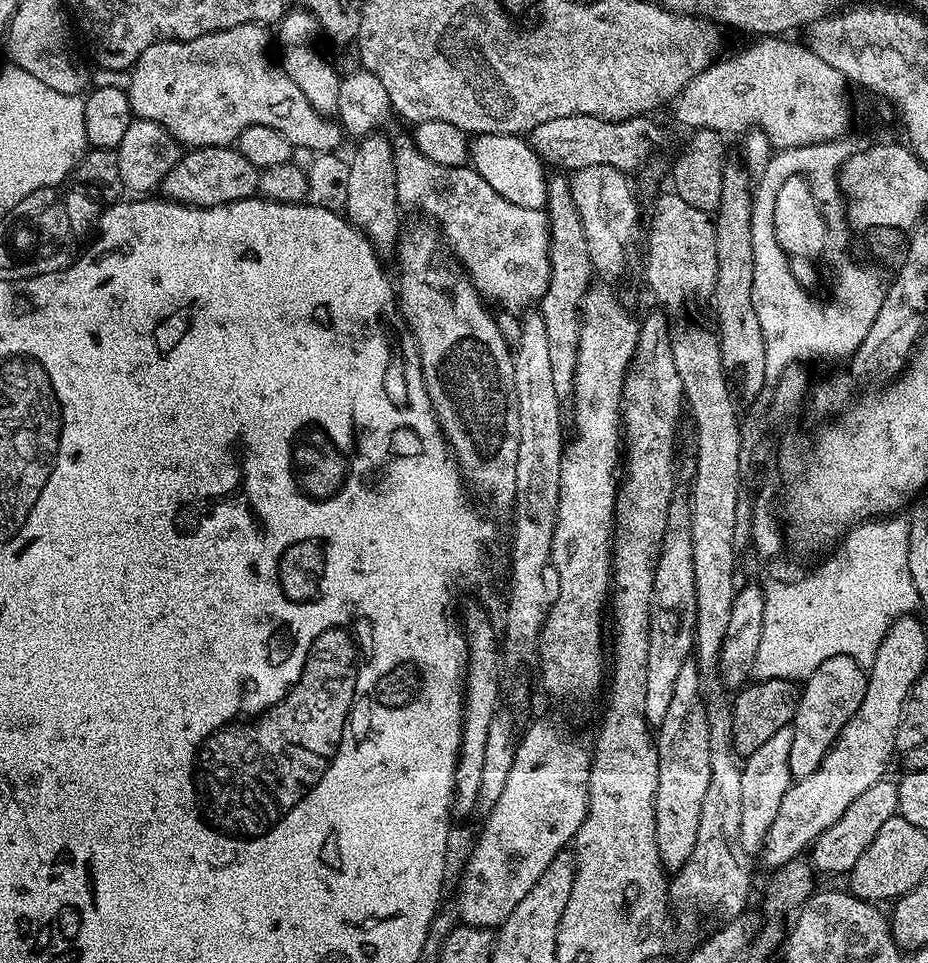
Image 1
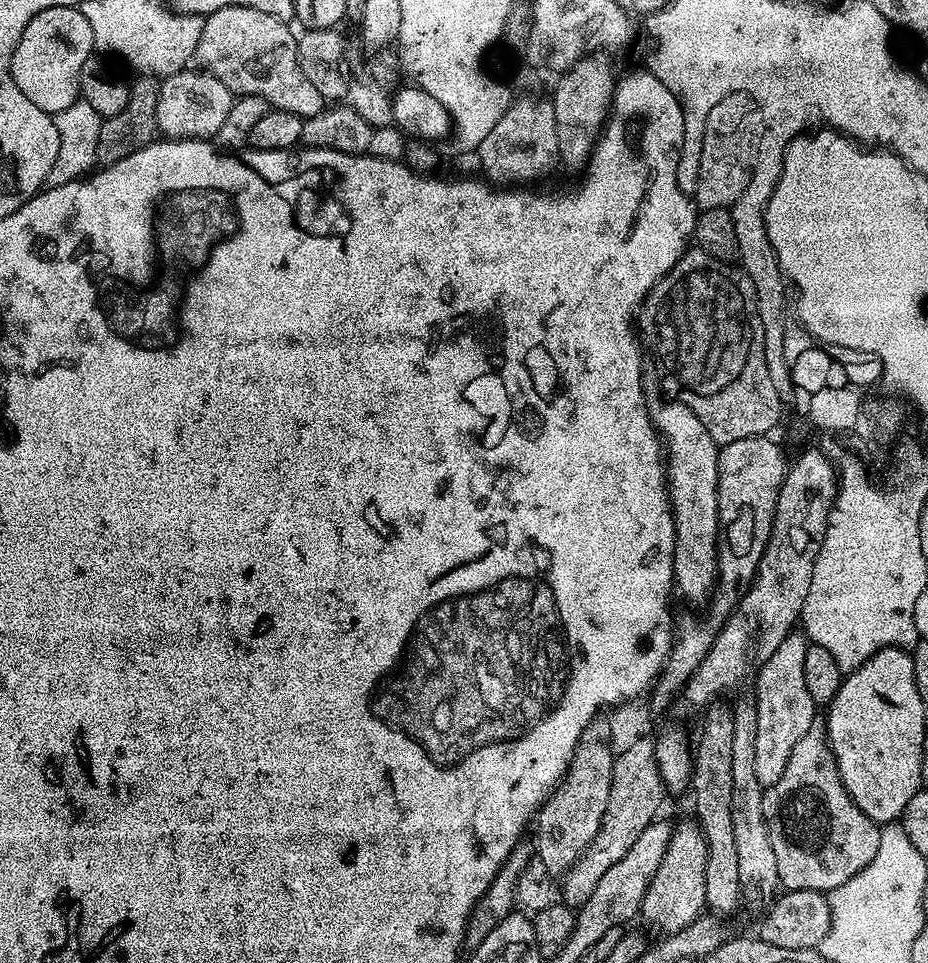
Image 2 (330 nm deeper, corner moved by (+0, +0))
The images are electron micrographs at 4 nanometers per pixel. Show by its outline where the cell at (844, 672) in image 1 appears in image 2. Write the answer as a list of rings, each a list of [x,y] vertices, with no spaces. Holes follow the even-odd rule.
[[[820,722],[798,738],[782,778],[764,790],[762,814],[766,814],[778,862],[779,887],[789,892],[814,890],[829,894],[869,866],[878,851],[881,825],[867,817],[847,793],[825,725]]]

